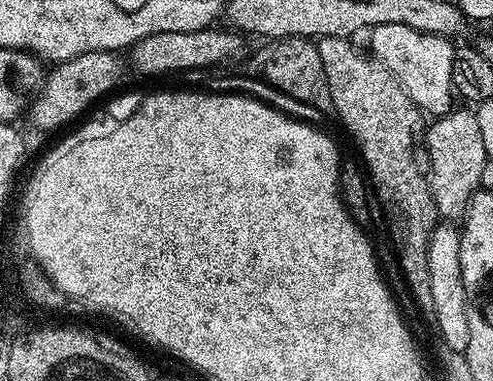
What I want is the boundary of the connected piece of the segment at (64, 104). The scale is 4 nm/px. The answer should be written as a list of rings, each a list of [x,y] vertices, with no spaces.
[[[96,51],[56,64],[52,68],[53,72],[44,76],[39,90],[32,96],[27,107],[27,119],[29,115],[30,121],[41,131],[53,131],[56,127],[79,118],[96,99],[101,99],[108,91],[116,89],[117,82],[121,79],[121,63],[123,67],[120,54]]]

